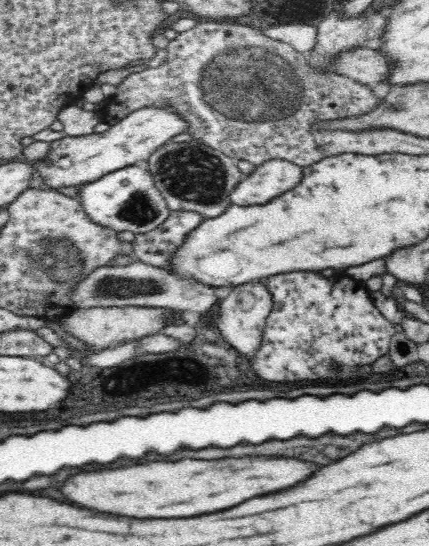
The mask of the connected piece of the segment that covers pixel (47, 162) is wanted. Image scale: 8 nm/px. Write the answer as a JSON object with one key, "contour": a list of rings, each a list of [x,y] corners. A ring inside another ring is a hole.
{"contour":[[[145,107],[133,111],[125,119],[111,125],[109,130],[81,137],[69,137],[49,143],[49,152],[45,157],[36,160],[33,168],[39,173],[41,189],[58,190],[61,187],[83,187],[93,183],[108,173],[131,167],[131,165],[145,165],[155,151],[167,143],[173,135],[185,133],[188,125],[180,115],[172,113],[172,109],[157,109]]]}

